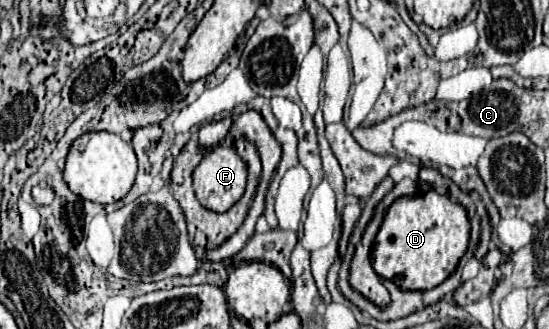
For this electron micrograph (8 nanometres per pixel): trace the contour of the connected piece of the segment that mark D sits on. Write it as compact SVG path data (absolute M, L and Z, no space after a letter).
M436 191L400 197L388 207L374 239L372 267L382 279L404 287L404 291L428 291L452 275L460 257L468 249L468 239L470 221L460 203L454 203Z

